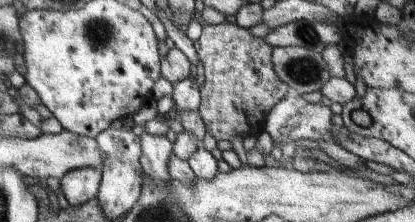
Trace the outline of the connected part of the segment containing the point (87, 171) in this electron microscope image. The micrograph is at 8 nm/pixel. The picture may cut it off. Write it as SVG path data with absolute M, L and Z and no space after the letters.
M83 167L68 172L61 179L60 185L70 205L79 206L96 198L101 181L100 169Z

